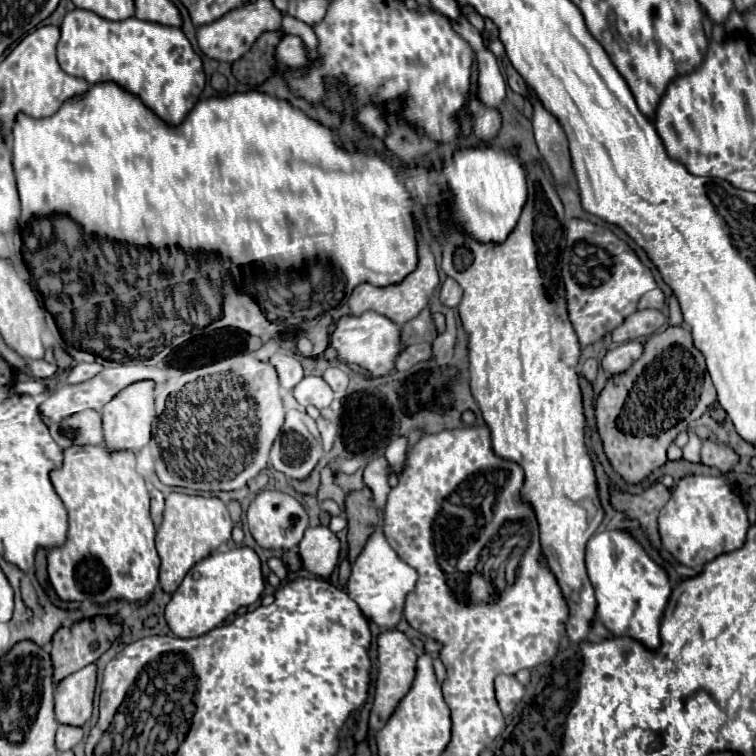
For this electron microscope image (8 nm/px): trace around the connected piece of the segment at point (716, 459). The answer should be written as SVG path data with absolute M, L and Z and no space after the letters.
M704 441L704 445L702 445L702 463L716 465L720 471L730 471L736 461L738 461L738 457L728 445L714 443L714 441Z

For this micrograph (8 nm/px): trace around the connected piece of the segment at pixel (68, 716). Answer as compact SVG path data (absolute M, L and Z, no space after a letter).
M90 663L56 683L56 719L66 725L82 727L92 715L94 687L96 663Z

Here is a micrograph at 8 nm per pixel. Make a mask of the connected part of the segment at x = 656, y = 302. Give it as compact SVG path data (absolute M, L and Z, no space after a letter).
M652 289L640 299L638 309L662 309L662 305L664 305L664 293L660 289Z

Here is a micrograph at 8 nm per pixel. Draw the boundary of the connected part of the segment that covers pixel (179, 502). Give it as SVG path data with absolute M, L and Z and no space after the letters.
M170 493L166 497L164 521L156 531L156 549L160 555L160 585L166 593L174 593L192 565L204 559L212 549L218 549L230 539L232 519L226 505L218 497Z

